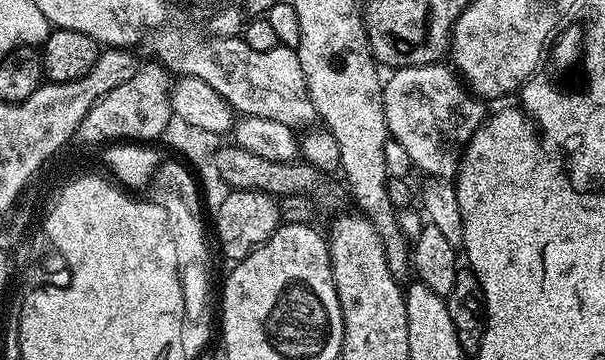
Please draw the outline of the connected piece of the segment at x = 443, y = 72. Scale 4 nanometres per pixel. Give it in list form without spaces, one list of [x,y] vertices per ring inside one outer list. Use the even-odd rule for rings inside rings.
[[[445,65],[393,69],[384,81],[384,110],[391,140],[395,144],[397,141],[401,151],[432,179],[455,178],[464,146],[486,119],[485,102],[473,96],[461,78]]]

